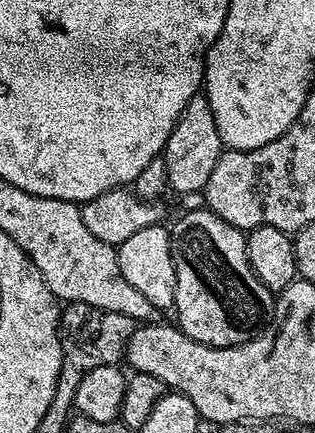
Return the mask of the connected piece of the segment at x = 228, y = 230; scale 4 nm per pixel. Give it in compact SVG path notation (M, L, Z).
M201 210L202 212L190 212L187 216L179 218L170 228L170 249L172 250L172 258L176 266L176 298L172 309L173 315L178 315L176 319L177 327L181 328L184 334L188 334L188 338L192 338L196 342L200 342L204 346L212 346L213 348L231 348L232 346L240 346L247 344L250 340L255 340L258 333L264 331L267 324L270 323L274 315L275 293L268 290L268 286L264 286L264 282L260 282L260 278L256 278L256 274L252 270L252 266L248 262L248 250L246 249L246 232L241 228L232 226L228 222L224 222L224 218L220 218L216 213L209 210Z

